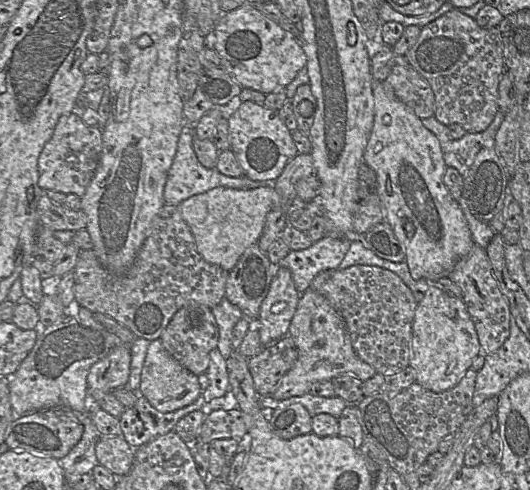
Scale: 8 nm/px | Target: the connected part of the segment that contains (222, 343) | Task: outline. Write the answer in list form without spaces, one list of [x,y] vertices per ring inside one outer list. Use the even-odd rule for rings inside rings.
[[[226,297],[221,302],[212,308],[212,312],[216,319],[219,329],[219,339],[217,349],[226,360],[232,354],[232,332],[240,319],[243,318],[243,313],[239,307],[232,304]]]

